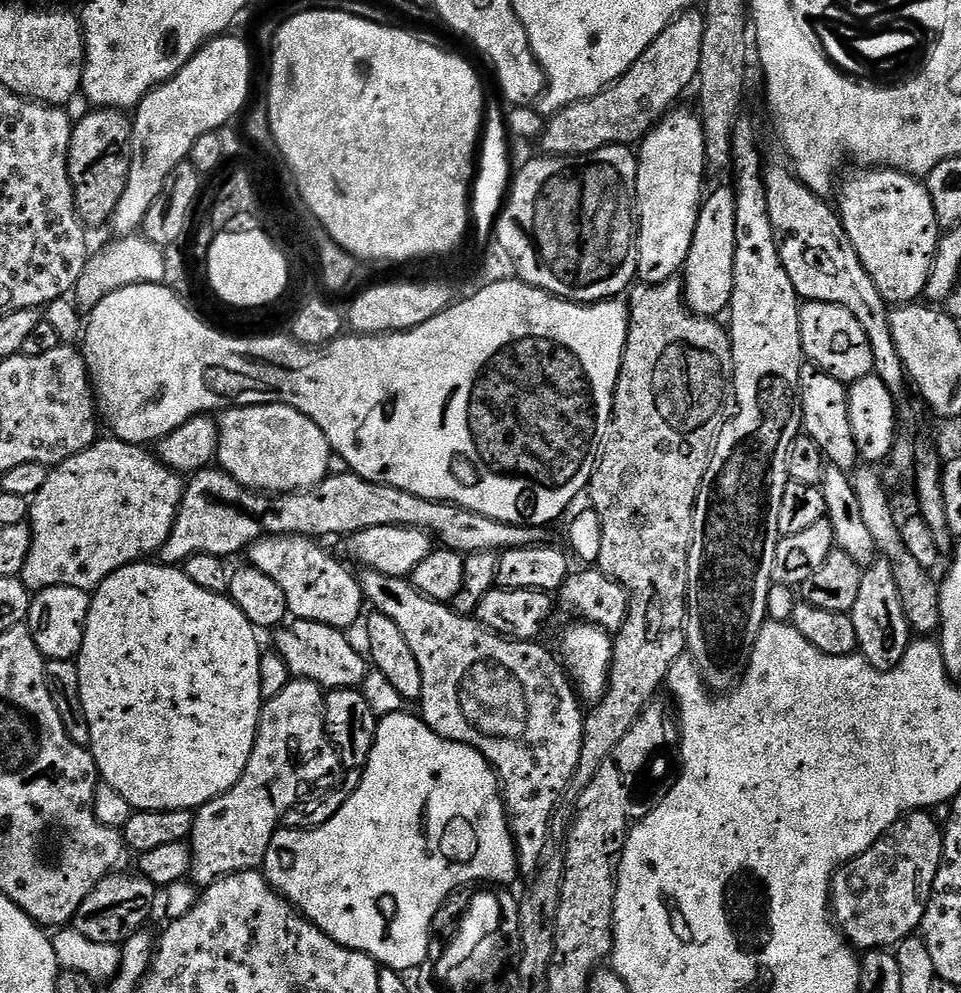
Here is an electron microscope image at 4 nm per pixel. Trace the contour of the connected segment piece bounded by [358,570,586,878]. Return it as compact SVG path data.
M371 570L361 571L358 579L360 581L360 589L364 591L365 601L375 611L386 614L386 618L394 618L394 623L398 625L398 630L402 630L402 635L406 638L406 642L410 645L410 650L418 662L418 670L422 670L422 694L418 701L418 707L421 708L419 711L422 713L424 723L428 724L430 730L434 730L442 738L453 740L454 742L462 742L466 746L478 750L488 759L490 766L495 770L496 776L500 779L502 785L504 809L508 811L508 824L512 827L512 841L516 844L516 862L519 875L521 877L525 876L525 878L535 876L536 871L540 869L544 851L554 832L554 829L552 829L552 815L556 812L556 803L562 800L562 797L567 793L568 786L574 778L574 770L578 770L578 758L582 754L582 734L584 733L586 712L585 709L580 709L582 701L563 663L555 655L552 657L540 645L540 642L509 640L508 637L500 636L489 628L483 628L480 621L472 616L460 616L447 603L432 600L430 597L422 595L407 579L378 574Z

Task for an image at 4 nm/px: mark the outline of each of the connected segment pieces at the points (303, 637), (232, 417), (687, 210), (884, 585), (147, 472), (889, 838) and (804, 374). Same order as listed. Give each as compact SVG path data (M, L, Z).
M295 619L291 624L281 627L275 633L274 646L280 657L287 662L293 677L314 681L326 690L358 688L363 685L370 671L367 659L346 638L347 633L343 629L309 620Z
M255 404L229 408L218 416L220 433L215 463L253 492L308 492L330 474L334 453L326 434L298 410L285 404Z
M677 106L662 117L659 124L649 130L647 136L640 141L638 145L638 159L636 161L636 202L638 205L638 227L636 229L636 237L638 238L638 266L636 274L641 284L661 284L666 280L673 279L683 269L686 258L690 254L690 242L694 242L694 226L698 222L698 214L702 203L702 191L700 187L704 184L704 172L706 173L706 146L704 145L704 131L700 125L699 115L695 111L692 112L685 106Z
M880 558L863 569L858 599L855 600L851 613L854 622L854 634L858 634L856 647L877 672L889 672L902 662L910 643L908 619L902 610L898 586L894 582L894 570L887 559Z
M115 438L97 439L82 454L66 458L49 471L46 486L30 500L32 545L26 558L22 579L32 593L50 586L74 586L94 590L110 574L128 564L135 564L159 553L170 538L186 480L183 475L167 468L155 451L139 444L128 444Z
M931 811L909 812L890 826L861 856L855 856L832 877L830 911L840 935L856 950L892 950L913 935L924 920L928 899L942 862L944 834Z
M807 362L800 368L798 386L803 435L810 437L817 444L817 450L831 467L851 473L861 463L861 458L858 446L854 446L854 432L850 430L848 388L838 382L838 378L830 378L830 374Z

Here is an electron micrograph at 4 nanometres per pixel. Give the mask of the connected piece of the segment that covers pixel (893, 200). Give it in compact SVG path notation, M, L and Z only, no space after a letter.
M895 168L856 170L840 188L838 215L853 250L858 254L866 274L870 274L874 286L878 286L878 294L882 294L884 301L890 306L917 303L926 290L926 278L930 278L930 266L942 235L927 183Z

